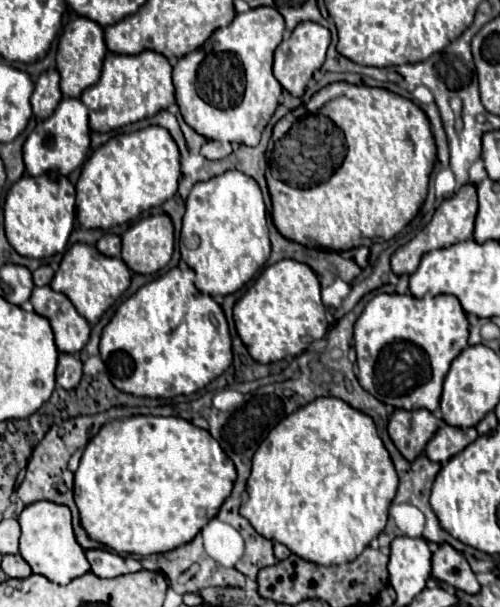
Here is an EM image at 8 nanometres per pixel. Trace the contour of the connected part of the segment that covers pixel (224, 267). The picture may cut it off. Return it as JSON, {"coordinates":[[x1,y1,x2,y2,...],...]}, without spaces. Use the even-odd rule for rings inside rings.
{"coordinates":[[239,170,195,184,187,198,179,250,195,270,195,286,203,294,225,296,247,284,269,258,267,210,259,184]]}

